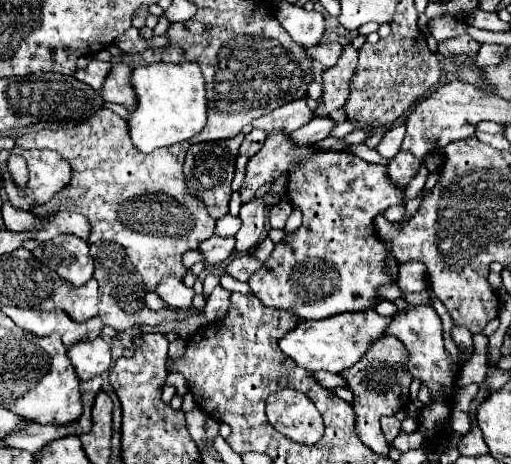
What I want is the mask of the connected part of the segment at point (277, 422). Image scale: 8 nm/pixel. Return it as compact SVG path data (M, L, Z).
M285 388L267 400L269 422L287 438L303 444L316 444L324 434L321 415L304 393Z

